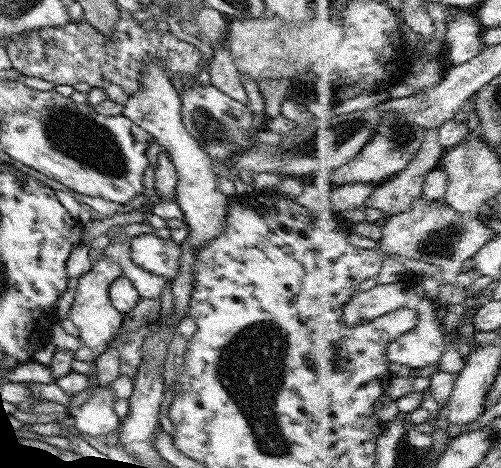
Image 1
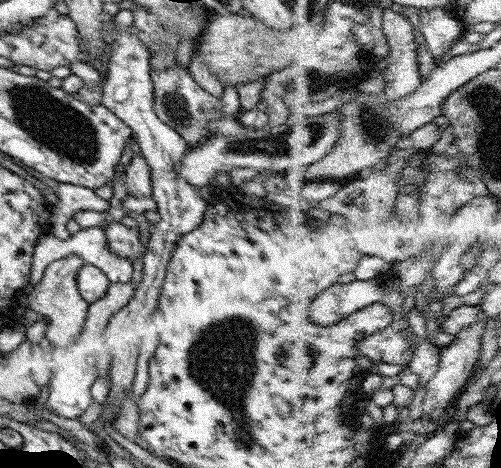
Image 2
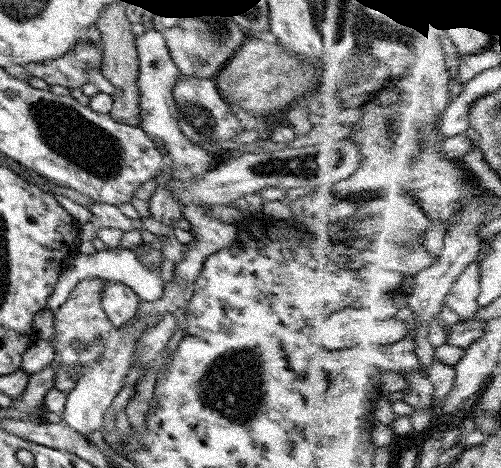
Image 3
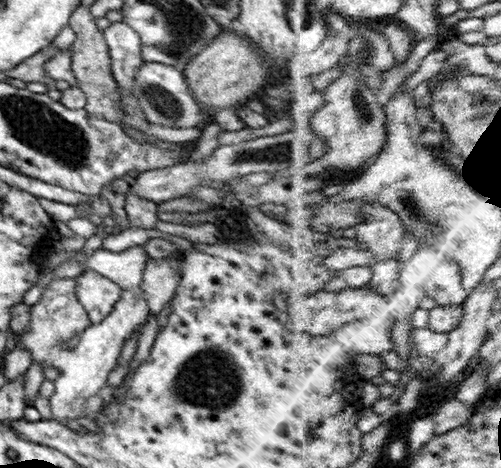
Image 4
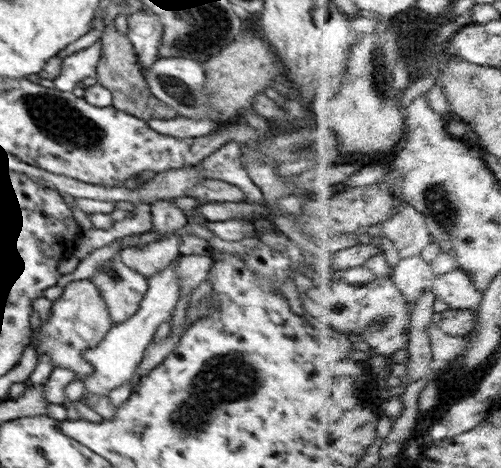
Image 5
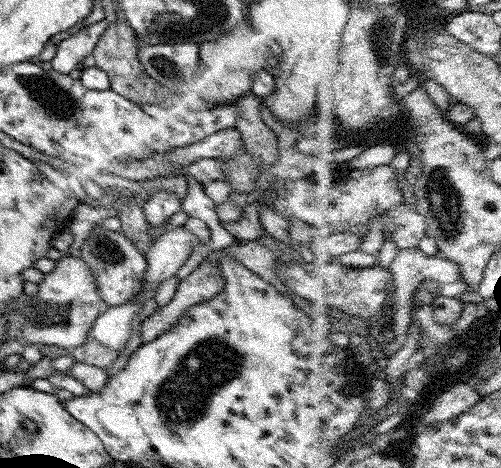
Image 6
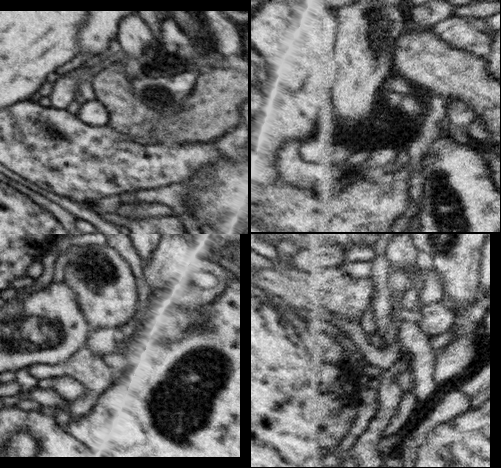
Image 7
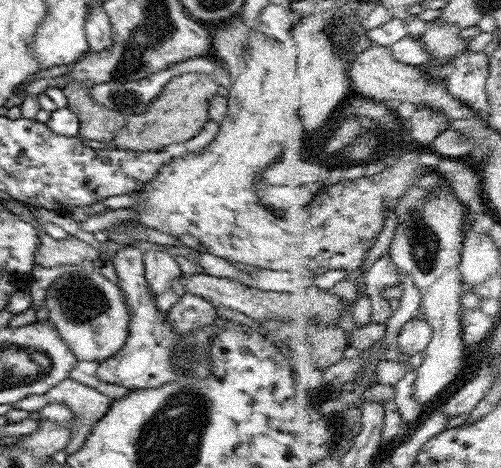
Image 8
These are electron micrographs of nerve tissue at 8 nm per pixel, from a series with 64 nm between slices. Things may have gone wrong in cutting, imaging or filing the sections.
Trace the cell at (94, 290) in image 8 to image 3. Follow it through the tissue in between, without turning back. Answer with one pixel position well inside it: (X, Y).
(120, 304)

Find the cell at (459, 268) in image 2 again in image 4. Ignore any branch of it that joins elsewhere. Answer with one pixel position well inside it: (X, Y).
(447, 285)

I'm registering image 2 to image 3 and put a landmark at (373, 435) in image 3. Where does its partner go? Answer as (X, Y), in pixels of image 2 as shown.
(357, 422)

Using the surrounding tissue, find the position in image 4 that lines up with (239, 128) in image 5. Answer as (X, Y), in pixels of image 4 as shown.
(215, 133)

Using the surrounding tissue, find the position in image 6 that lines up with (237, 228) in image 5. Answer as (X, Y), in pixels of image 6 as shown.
(236, 209)

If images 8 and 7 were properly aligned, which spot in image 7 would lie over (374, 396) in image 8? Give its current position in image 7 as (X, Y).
(386, 378)

